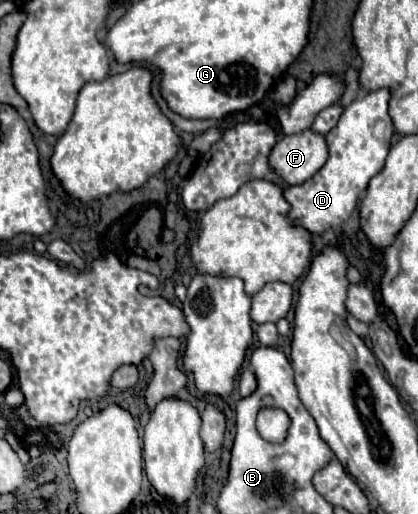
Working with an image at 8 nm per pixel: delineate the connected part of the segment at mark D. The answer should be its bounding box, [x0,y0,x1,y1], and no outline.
[284,88,394,236]

